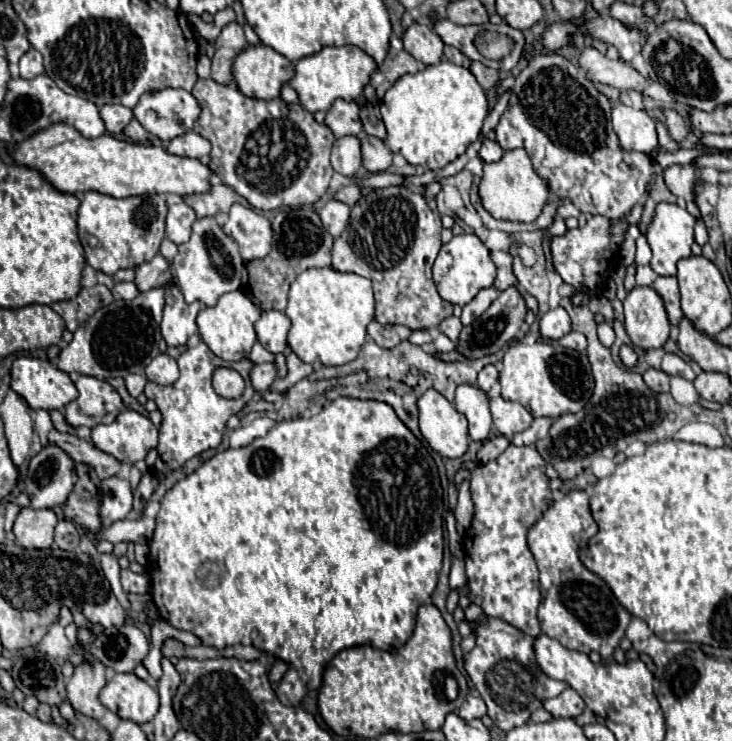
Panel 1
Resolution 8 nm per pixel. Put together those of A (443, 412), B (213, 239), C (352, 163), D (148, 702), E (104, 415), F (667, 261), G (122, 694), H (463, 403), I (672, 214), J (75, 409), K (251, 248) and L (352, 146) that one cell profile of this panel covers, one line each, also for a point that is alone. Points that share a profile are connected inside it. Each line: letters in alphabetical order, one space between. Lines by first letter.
A
B
C L
D G
E J
F I
H
K

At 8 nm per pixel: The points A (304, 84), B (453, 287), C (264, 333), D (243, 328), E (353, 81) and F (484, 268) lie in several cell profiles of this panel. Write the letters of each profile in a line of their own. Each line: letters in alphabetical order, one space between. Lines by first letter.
A E
B F
C
D

